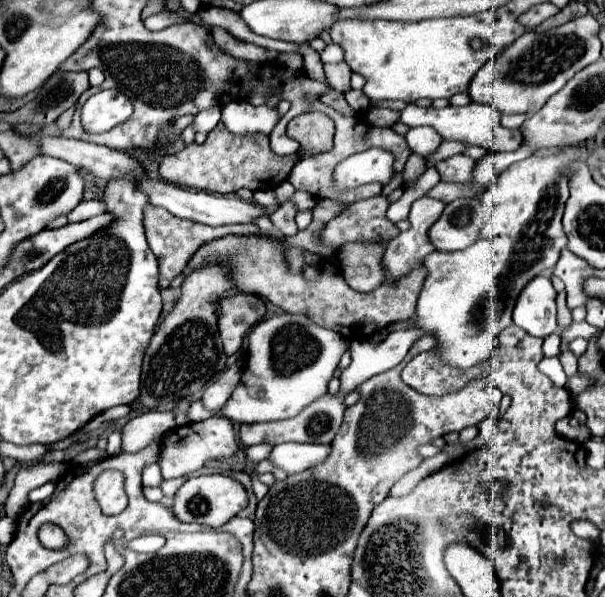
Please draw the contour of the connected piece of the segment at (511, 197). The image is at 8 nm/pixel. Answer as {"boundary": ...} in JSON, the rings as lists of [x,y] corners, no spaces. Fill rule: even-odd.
{"boundary":[[[568,149],[556,157],[528,157],[520,163],[510,165],[498,181],[478,198],[482,198],[486,205],[494,205],[492,217],[482,227],[476,243],[468,249],[446,253],[446,251],[434,251],[426,261],[424,267],[428,271],[414,319],[408,319],[408,327],[422,329],[438,341],[436,353],[442,359],[442,363],[456,367],[456,369],[468,369],[474,367],[486,359],[492,357],[492,351],[498,347],[498,335],[502,329],[512,325],[512,311],[514,303],[518,301],[518,295],[530,283],[534,277],[538,277],[544,269],[552,269],[554,263],[558,263],[558,255],[562,253],[562,247],[566,247],[566,235],[562,231],[562,213],[564,203],[568,199],[568,165],[576,161],[578,157],[586,157],[584,149]]]}

